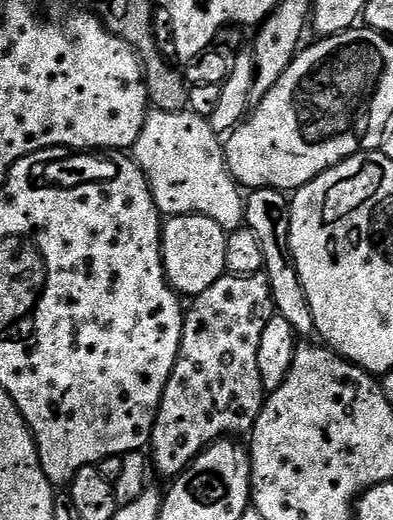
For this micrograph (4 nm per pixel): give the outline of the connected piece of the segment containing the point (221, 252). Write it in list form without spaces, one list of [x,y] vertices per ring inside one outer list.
[[[196,215],[170,216],[161,229],[161,253],[169,285],[182,297],[203,294],[227,269],[227,233],[219,222]]]

